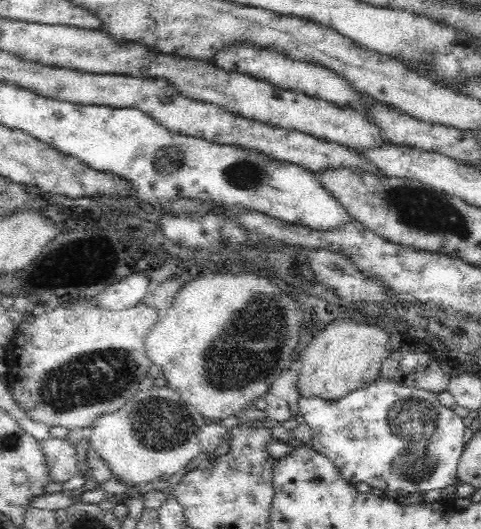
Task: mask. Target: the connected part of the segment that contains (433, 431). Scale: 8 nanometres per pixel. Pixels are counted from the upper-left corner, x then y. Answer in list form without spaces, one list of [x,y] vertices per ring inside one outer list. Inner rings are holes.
[[[373,380],[368,386],[349,392],[337,401],[321,398],[298,399],[300,415],[311,427],[310,444],[315,451],[326,455],[339,468],[341,477],[351,485],[365,481],[381,490],[403,489],[407,493],[445,489],[455,481],[459,458],[464,450],[465,425],[463,418],[437,400],[437,394],[399,385],[393,380]]]

